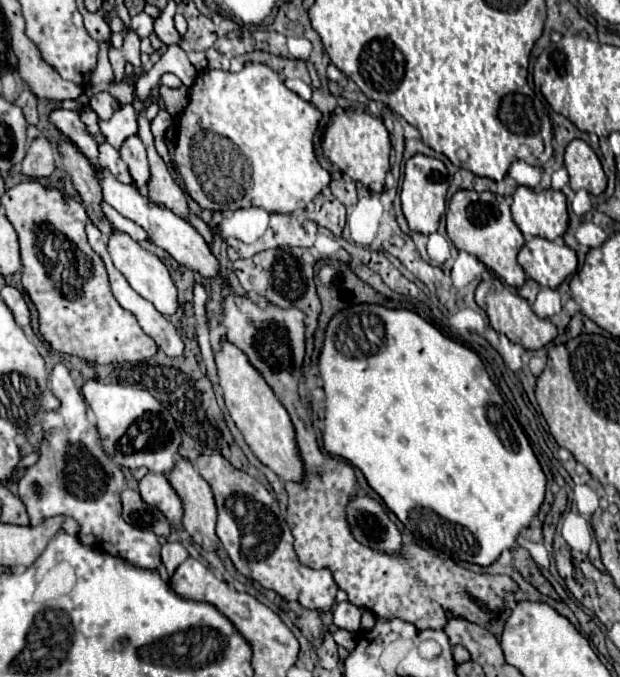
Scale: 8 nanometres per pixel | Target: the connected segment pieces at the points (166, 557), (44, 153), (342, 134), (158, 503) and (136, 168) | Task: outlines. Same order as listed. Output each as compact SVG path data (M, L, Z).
M166 542L162 546L162 562L164 564L182 564L186 558L188 558L188 552L180 542Z
M36 138L28 148L28 156L22 162L22 174L38 180L54 172L54 152L52 144L46 138Z
M356 110L336 114L324 132L322 150L328 156L328 160L334 166L338 166L342 172L346 172L352 180L362 182L362 186L370 188L372 192L384 190L384 176L390 168L388 164L390 138L380 118L368 112L356 112Z
M148 472L140 480L140 494L142 494L142 500L146 504L152 504L152 506L160 508L164 512L164 516L172 524L180 524L182 522L182 516L184 516L182 500L176 494L176 490L170 486L170 482L168 482L168 478L164 474Z
M130 136L120 146L120 156L128 164L130 174L134 178L134 186L142 188L150 180L150 168L146 160L146 148L138 136Z

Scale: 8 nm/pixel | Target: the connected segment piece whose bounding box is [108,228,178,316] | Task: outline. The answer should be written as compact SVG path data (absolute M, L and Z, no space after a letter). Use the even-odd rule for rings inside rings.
M114 228L114 232L108 238L108 254L114 262L114 266L124 274L128 284L146 300L150 300L158 312L164 312L164 316L172 316L178 308L178 290L168 274L168 268L158 260L156 254L144 250L136 240L132 240L126 232L120 232Z

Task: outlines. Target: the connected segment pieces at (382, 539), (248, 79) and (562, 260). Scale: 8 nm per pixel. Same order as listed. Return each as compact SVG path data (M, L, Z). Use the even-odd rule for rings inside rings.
M366 494L354 498L348 506L348 524L352 524L356 540L360 540L360 544L368 544L370 548L396 552L402 544L402 536L396 524L388 518L388 512Z
M246 64L240 72L204 70L194 80L188 106L178 120L174 150L178 176L190 198L202 210L226 212L248 206L258 206L270 214L304 210L330 182L330 174L318 164L312 148L314 130L320 118L322 114L312 102L306 102L296 92L288 90L278 74L264 64Z
M530 238L518 252L518 264L540 286L556 288L578 266L576 252L566 244L556 244L546 238Z

